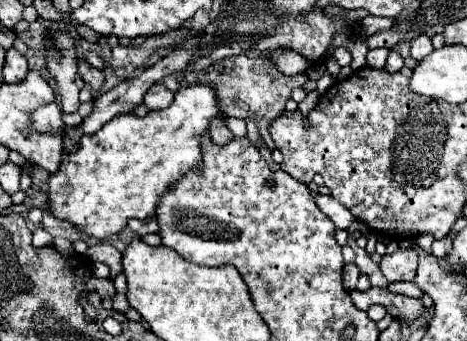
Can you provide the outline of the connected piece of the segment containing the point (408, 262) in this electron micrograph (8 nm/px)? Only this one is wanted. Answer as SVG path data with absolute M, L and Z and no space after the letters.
M398 249L392 255L384 255L380 261L380 269L390 283L414 281L416 267L418 267L418 259L416 259L416 251L412 249Z

